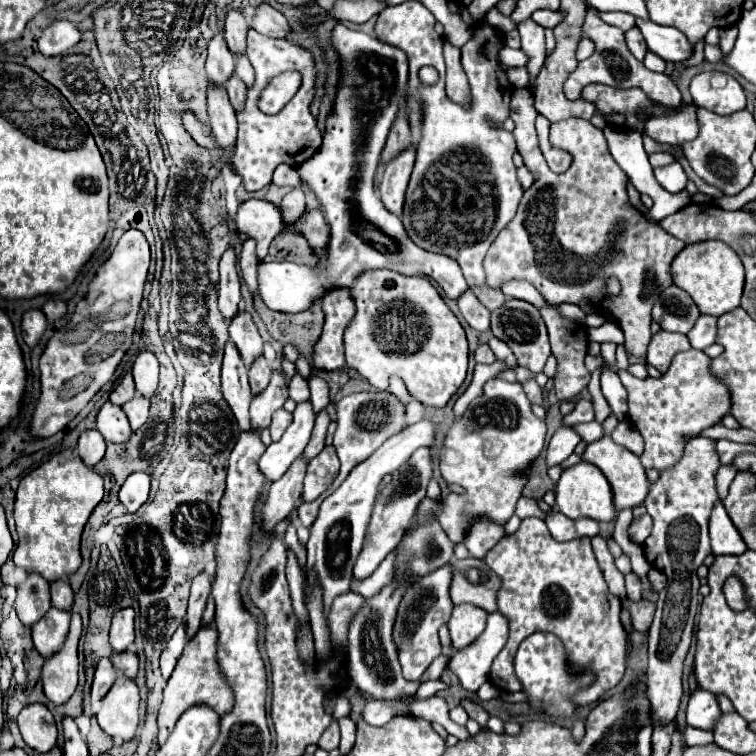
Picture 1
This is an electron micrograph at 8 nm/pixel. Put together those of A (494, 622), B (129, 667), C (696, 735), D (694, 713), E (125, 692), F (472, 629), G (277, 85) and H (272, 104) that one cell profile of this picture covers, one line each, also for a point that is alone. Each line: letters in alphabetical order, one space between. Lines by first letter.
A
B
C
D
E
F
G H

